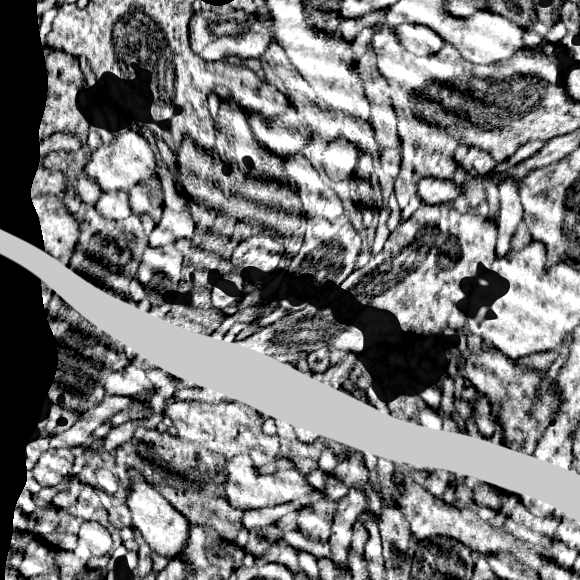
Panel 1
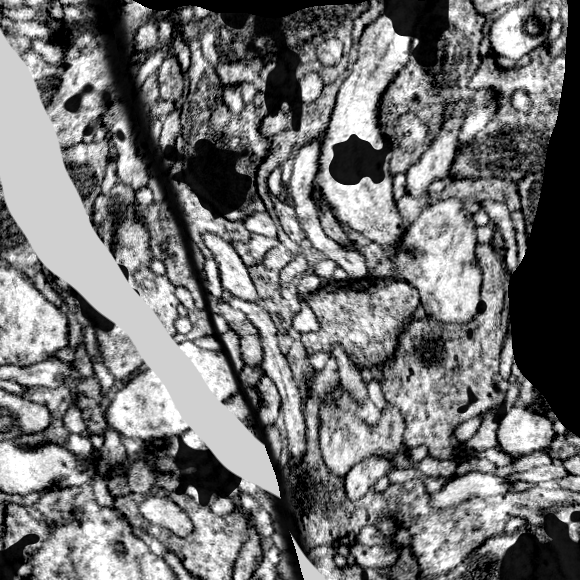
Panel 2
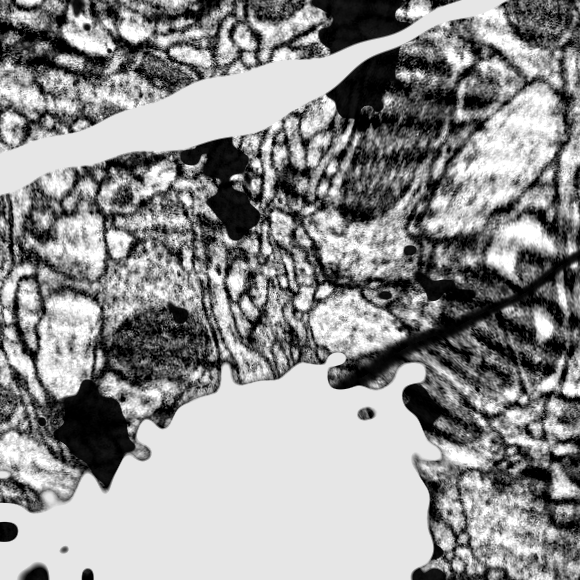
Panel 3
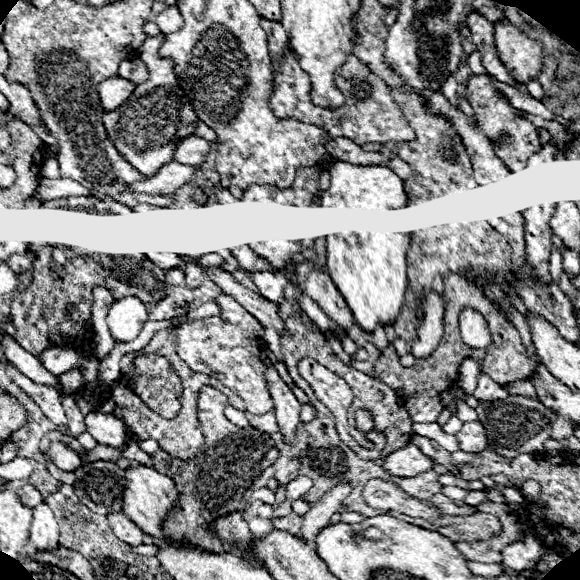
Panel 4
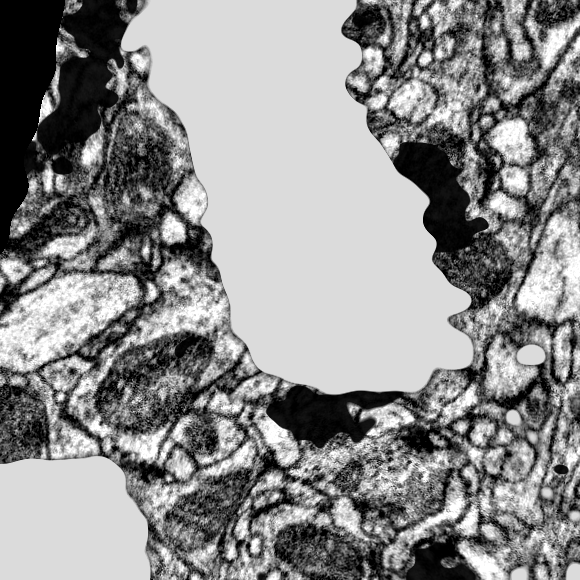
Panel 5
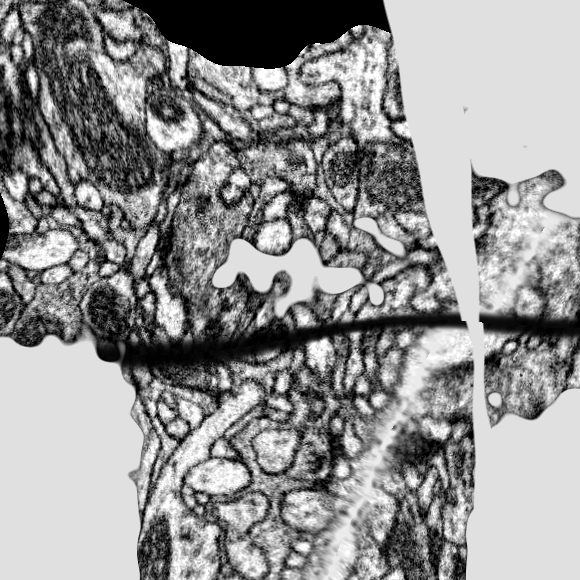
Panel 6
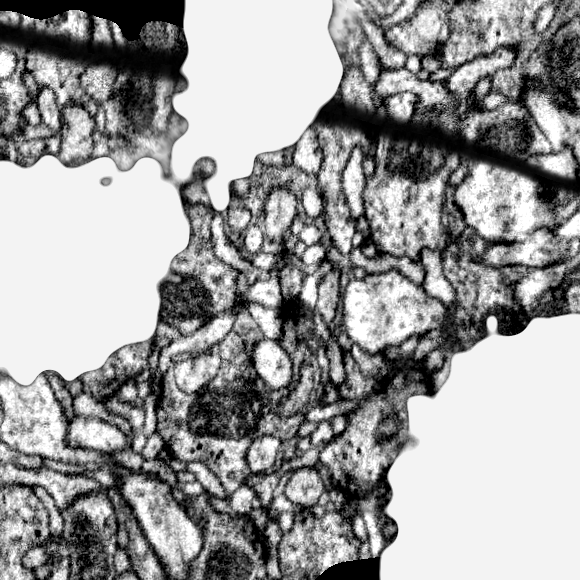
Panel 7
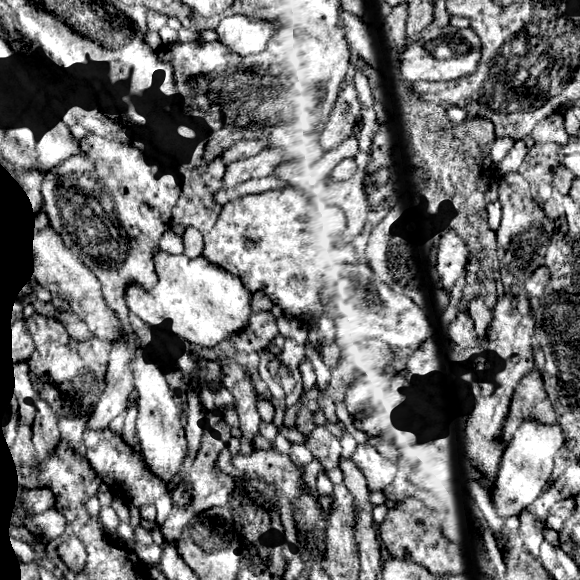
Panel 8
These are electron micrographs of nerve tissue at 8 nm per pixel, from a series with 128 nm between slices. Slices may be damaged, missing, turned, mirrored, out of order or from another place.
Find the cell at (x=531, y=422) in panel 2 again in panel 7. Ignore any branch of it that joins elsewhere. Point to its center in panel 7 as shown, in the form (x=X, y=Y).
(x=33, y=422)

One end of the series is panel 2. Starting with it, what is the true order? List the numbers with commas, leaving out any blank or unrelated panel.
2, 7, 3, 5, 4, 6, 8, 1

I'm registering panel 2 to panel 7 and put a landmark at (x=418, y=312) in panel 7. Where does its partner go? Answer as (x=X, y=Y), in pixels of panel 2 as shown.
(x=115, y=412)

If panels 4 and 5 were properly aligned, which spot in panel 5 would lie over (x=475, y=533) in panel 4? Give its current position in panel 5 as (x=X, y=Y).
(x=460, y=15)

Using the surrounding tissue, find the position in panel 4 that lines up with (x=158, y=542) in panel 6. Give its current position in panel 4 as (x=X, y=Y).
(x=356, y=559)

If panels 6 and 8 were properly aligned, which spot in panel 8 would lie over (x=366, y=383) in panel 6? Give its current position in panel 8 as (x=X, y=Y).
(x=302, y=327)

